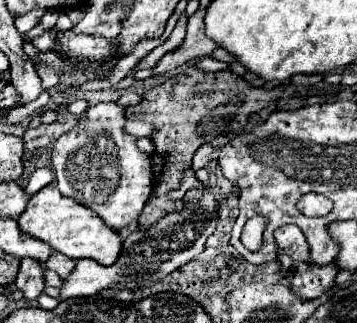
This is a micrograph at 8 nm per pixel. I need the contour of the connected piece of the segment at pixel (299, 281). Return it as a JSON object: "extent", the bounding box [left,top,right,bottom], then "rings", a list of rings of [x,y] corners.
{"extent":[275,225,339,299],"rings":[[[297,225],[277,229],[275,241],[279,245],[281,271],[285,277],[293,279],[291,287],[301,299],[317,299],[335,285],[339,267],[329,263],[317,269],[309,261],[309,245]]]}

